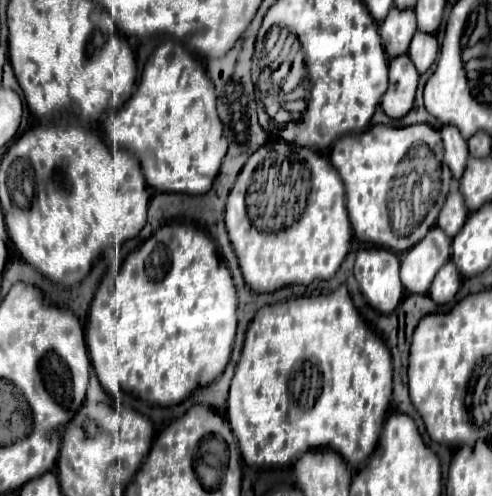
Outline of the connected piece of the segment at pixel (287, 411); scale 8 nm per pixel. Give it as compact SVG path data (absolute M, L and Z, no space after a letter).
M345 284L329 294L301 296L267 304L251 320L235 368L227 420L245 464L285 464L311 448L333 448L347 464L359 468L373 452L385 422L393 390L391 352L357 312Z

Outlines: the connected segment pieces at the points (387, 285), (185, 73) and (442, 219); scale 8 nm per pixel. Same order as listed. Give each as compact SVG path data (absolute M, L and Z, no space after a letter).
M361 248L355 260L355 278L367 302L381 314L389 314L403 298L399 280L399 256L389 248Z
M165 40L149 56L137 90L117 114L109 116L105 134L141 160L147 182L161 192L207 192L227 152L213 82L197 58L173 40Z
M453 184L447 200L445 200L445 206L439 214L439 220L437 220L437 226L449 236L453 238L461 226L465 224L465 218L467 218L467 208L463 204L463 198L461 198L461 192L457 190L457 186Z

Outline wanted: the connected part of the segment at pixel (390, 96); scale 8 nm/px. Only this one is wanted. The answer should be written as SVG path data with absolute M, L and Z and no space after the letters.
M397 56L389 62L389 90L381 100L381 108L391 118L401 118L413 108L419 72L413 68L409 56Z

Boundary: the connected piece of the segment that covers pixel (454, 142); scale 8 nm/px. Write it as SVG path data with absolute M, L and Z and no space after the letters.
M451 124L441 128L441 136L443 136L443 142L445 142L445 162L449 164L449 168L453 172L453 178L459 180L463 170L465 170L467 158L469 158L467 140Z

